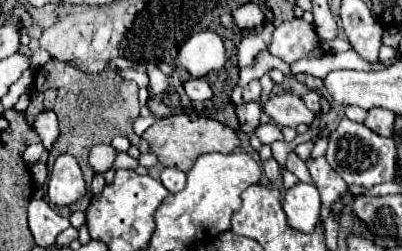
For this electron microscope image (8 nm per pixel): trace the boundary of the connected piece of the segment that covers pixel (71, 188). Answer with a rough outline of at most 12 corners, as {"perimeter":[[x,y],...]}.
{"perimeter":[[62,153],[48,175],[48,201],[70,205],[86,197],[76,157]]}

